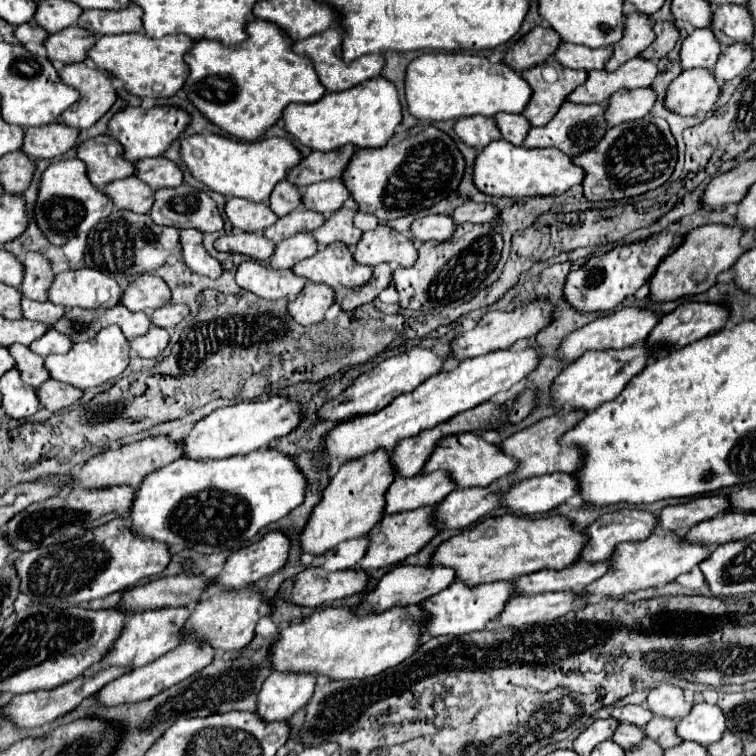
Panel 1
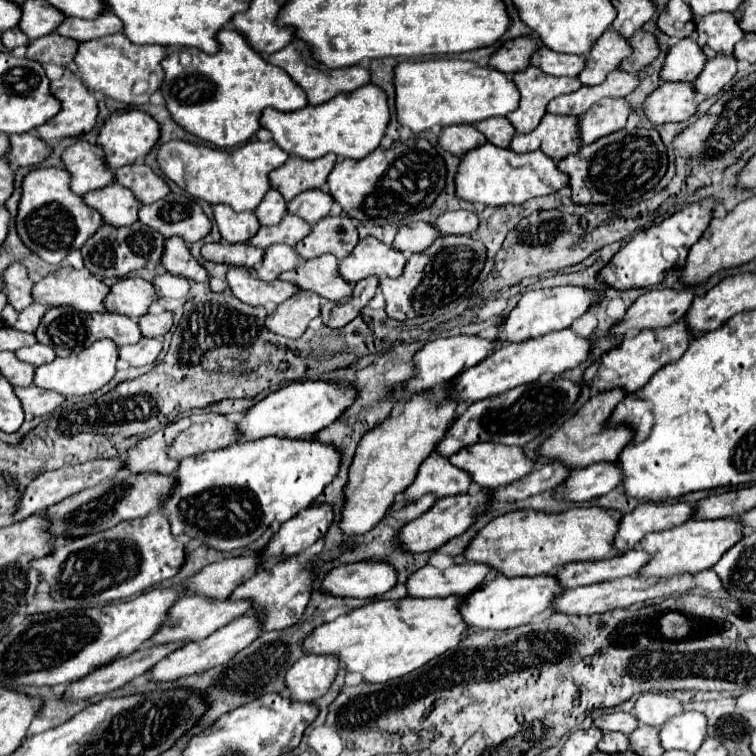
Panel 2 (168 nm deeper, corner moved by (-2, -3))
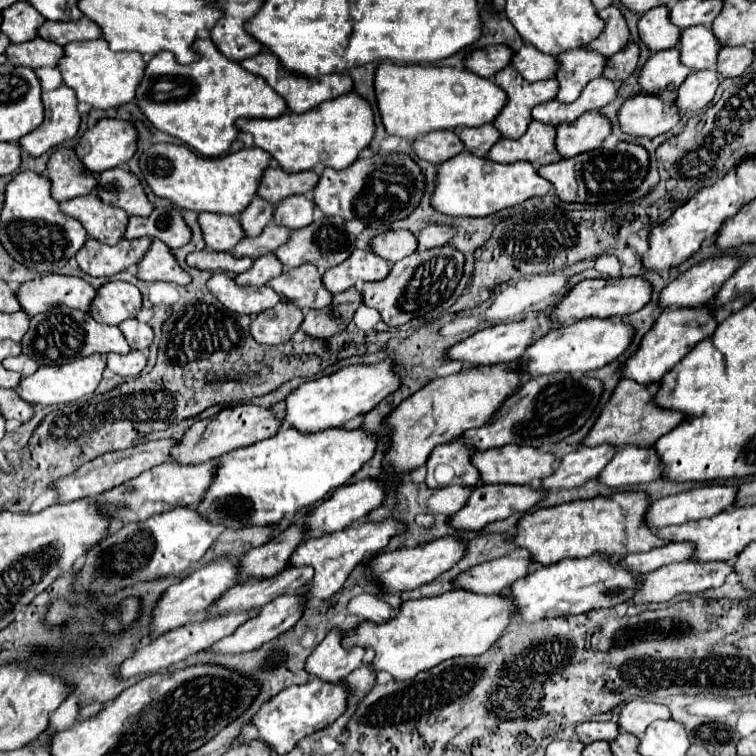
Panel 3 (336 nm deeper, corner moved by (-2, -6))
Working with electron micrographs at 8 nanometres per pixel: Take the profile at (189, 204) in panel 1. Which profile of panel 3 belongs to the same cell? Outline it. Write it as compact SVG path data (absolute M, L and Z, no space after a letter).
M160 206L160 208L154 208L152 214L146 216L146 218L132 216L128 220L124 238L134 240L134 238L142 238L142 236L158 238L170 250L176 250L176 248L184 246L190 240L190 228L182 220L178 208Z

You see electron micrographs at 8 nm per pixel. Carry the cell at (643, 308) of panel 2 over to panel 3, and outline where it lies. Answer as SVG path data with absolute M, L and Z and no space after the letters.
M716 256L698 262L662 290L660 306L664 308L704 306L718 294L722 284L736 272L738 264L740 258L736 256Z

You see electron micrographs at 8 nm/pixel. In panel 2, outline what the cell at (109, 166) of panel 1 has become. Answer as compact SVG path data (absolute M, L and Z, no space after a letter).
M78 141L68 147L62 155L64 167L72 175L72 191L76 195L86 195L88 191L102 189L114 183L114 171L108 169L104 151L88 141Z

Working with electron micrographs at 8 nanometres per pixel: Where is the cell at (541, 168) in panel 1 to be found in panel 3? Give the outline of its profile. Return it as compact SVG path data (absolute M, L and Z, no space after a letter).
M470 152L452 156L448 162L442 162L436 172L434 192L430 206L446 216L472 216L484 218L504 208L522 204L532 196L544 196L550 190L550 182L544 180L530 162L498 164L488 158L478 158Z

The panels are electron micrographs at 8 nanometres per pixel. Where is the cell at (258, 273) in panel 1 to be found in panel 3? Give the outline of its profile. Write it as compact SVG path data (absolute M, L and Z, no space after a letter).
M214 272L208 280L208 290L232 312L236 314L260 314L280 302L280 296L270 290L268 286L260 288L244 288L238 286L230 276L224 272Z

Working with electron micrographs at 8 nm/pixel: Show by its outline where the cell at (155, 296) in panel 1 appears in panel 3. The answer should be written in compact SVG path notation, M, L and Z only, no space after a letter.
M106 282L96 290L96 298L88 308L90 316L104 324L118 326L142 308L142 294L128 282Z

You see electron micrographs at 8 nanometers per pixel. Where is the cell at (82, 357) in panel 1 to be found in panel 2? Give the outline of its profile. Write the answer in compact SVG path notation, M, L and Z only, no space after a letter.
M100 339L88 349L80 351L72 357L56 357L52 363L44 363L36 367L34 385L50 391L58 391L62 395L88 395L104 387L116 373L116 361L118 361L118 347L112 343L112 339Z

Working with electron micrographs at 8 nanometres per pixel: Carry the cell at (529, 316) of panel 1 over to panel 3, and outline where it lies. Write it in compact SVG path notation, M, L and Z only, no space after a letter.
M630 276L630 278L596 278L596 280L582 280L578 282L566 296L564 300L550 310L550 316L564 322L568 318L612 318L612 316L626 316L632 312L638 312L644 308L652 298L652 286L648 280L640 276Z

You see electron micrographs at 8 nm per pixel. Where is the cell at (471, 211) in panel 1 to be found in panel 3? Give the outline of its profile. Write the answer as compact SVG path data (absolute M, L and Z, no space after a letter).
M432 224L432 226L426 226L418 232L418 250L428 250L428 248L438 248L438 246L444 246L450 242L450 238L454 236L454 228L448 228L448 226L438 226L438 224Z

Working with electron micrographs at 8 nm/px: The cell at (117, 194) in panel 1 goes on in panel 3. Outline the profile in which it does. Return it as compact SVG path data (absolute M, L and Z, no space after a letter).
M94 194L66 200L60 204L60 210L84 224L90 238L110 246L124 236L128 224L128 214L124 210L104 204Z

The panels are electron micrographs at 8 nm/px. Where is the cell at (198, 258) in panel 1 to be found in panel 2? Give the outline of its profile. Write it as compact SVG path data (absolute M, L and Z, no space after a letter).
M170 237L166 241L166 251L162 257L162 265L172 275L188 277L192 281L208 281L208 271L192 257L188 245L180 237Z

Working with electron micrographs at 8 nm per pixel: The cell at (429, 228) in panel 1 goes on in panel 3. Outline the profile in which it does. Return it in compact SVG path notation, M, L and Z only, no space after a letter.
M390 230L390 232L380 232L370 240L370 248L374 254L388 262L398 262L406 256L410 256L416 250L418 242L416 236L406 232L406 230Z

